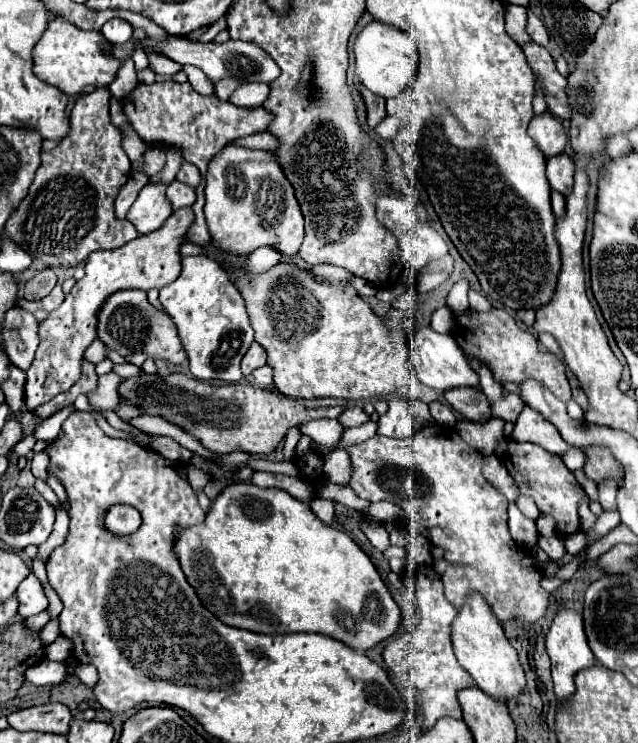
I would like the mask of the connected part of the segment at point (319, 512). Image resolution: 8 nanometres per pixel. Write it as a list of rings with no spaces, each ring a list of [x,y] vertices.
[[[315,497],[311,501],[311,509],[323,523],[333,523],[333,517],[335,517],[335,501],[333,499]]]

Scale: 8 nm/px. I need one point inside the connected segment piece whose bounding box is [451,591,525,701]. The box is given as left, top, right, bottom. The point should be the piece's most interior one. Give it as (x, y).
(480, 645)

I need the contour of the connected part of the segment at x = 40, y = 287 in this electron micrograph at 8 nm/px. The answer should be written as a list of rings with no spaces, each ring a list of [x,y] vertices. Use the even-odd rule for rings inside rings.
[[[53,269],[37,271],[35,277],[25,283],[25,299],[27,301],[41,301],[45,295],[51,293],[55,283],[57,283],[57,275],[53,273]]]

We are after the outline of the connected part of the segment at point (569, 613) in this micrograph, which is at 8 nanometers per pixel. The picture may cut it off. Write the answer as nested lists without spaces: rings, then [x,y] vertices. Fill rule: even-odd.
[[[573,609],[557,611],[557,615],[553,617],[553,623],[549,627],[545,645],[547,645],[547,655],[551,657],[551,673],[553,673],[553,683],[555,683],[555,695],[557,695],[557,699],[567,699],[575,693],[575,683],[573,683],[575,673],[595,665],[595,657],[587,645],[587,637],[583,631],[581,615]]]

